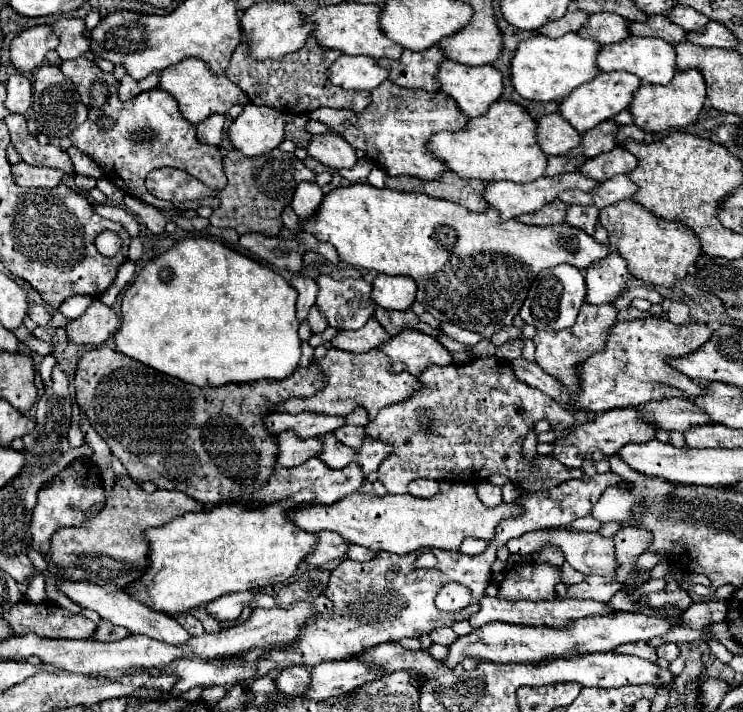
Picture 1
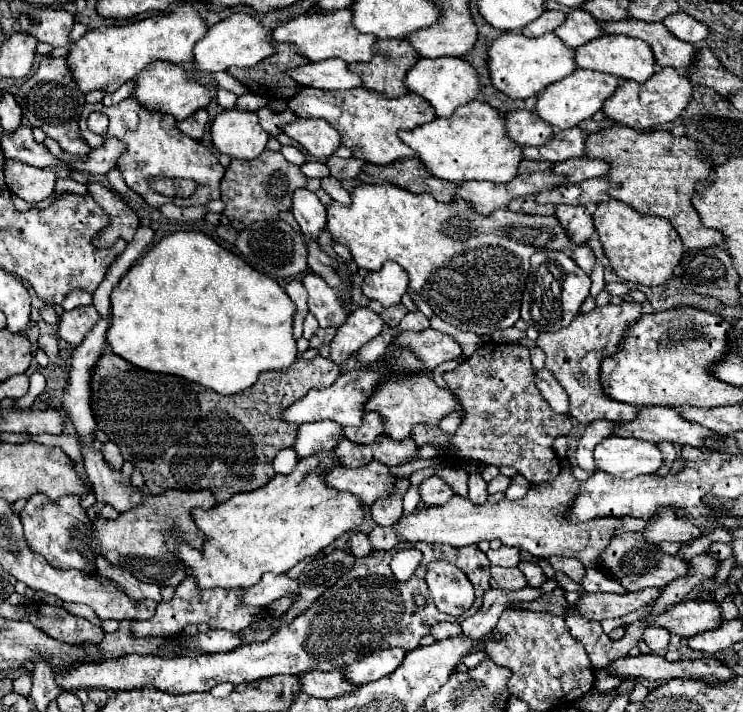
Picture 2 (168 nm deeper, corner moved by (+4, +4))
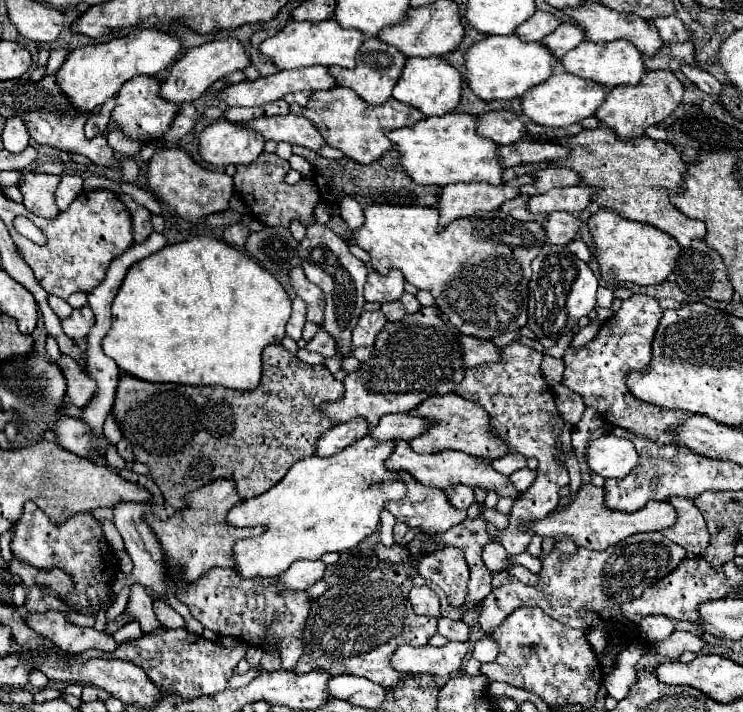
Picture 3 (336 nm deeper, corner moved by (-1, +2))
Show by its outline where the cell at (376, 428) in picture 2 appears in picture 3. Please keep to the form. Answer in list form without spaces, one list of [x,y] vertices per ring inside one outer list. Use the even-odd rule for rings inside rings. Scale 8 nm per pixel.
[[[390,413],[384,415],[378,423],[378,427],[370,429],[370,435],[376,441],[388,441],[388,439],[412,439],[422,435],[428,427],[432,425],[432,421],[422,419],[422,417],[412,417],[408,413]]]

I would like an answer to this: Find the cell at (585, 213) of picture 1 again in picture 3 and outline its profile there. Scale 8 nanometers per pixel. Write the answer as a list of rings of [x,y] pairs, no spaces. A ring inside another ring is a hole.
[[[556,211],[556,213],[550,213],[546,217],[546,221],[542,223],[542,227],[544,227],[548,239],[554,245],[568,245],[578,235],[580,221],[572,213]]]

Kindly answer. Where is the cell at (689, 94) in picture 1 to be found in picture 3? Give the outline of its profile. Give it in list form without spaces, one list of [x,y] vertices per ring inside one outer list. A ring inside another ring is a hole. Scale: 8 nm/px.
[[[646,71],[638,85],[620,85],[616,89],[610,89],[604,103],[598,107],[598,111],[594,111],[594,117],[602,125],[610,127],[616,135],[620,135],[620,139],[640,137],[644,135],[646,127],[664,121],[682,103],[682,95],[684,85],[672,71]]]

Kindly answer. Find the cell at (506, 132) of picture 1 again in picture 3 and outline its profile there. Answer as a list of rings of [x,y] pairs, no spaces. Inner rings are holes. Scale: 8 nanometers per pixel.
[[[448,113],[442,117],[426,117],[412,127],[394,129],[388,139],[400,153],[400,165],[418,185],[450,185],[486,181],[490,185],[502,183],[502,167],[498,163],[498,145],[476,133],[476,117],[466,113]]]

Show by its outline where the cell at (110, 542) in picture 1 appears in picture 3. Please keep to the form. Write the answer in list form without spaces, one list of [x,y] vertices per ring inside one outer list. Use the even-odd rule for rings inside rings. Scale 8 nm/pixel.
[[[216,479],[214,483],[208,483],[206,487],[200,487],[198,491],[186,495],[186,501],[190,503],[190,507],[176,511],[166,521],[160,521],[154,515],[146,517],[146,523],[154,529],[156,537],[160,539],[160,545],[166,553],[168,575],[174,575],[174,581],[182,579],[186,583],[192,583],[212,567],[234,567],[234,543],[240,539],[262,535],[266,529],[238,529],[226,521],[228,511],[242,501],[234,487],[234,479]]]

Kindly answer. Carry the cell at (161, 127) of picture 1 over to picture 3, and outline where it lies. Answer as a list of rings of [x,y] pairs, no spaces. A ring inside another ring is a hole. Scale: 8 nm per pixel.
[[[158,149],[152,155],[146,179],[148,179],[148,187],[152,189],[152,193],[160,201],[168,203],[180,217],[184,217],[190,223],[202,223],[208,215],[226,211],[232,199],[232,189],[234,189],[230,175],[200,167],[182,149]]]

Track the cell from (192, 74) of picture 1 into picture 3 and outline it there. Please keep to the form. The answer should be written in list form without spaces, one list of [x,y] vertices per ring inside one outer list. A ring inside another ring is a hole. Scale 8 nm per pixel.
[[[134,77],[128,83],[124,83],[122,89],[116,95],[116,107],[114,107],[112,115],[110,115],[110,119],[118,125],[118,129],[126,137],[130,137],[130,139],[134,139],[138,143],[164,137],[164,133],[172,125],[172,119],[178,113],[178,105],[166,103],[158,95],[158,87],[160,87],[160,81],[156,81],[154,77]]]

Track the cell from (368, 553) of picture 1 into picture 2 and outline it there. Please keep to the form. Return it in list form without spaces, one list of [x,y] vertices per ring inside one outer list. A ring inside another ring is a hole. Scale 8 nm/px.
[[[375,525],[375,527],[371,529],[371,533],[369,533],[369,541],[371,541],[371,545],[373,545],[375,551],[393,549],[393,547],[399,543],[391,527],[377,527],[377,525]]]

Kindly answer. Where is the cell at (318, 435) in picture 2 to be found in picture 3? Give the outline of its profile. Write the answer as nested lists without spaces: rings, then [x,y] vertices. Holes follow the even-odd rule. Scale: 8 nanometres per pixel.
[[[352,419],[346,423],[338,423],[336,427],[328,429],[316,447],[316,455],[318,457],[330,457],[338,451],[342,451],[344,447],[356,443],[358,439],[362,439],[364,435],[368,435],[368,423],[366,419]]]

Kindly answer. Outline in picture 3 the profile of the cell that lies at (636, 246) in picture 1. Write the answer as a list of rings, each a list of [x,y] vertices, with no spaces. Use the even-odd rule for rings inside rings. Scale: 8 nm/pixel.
[[[600,209],[588,219],[588,229],[596,247],[596,259],[600,265],[600,277],[608,285],[618,283],[636,283],[636,285],[658,285],[674,269],[676,257],[680,255],[680,245],[668,233],[644,225],[632,219],[626,219],[614,211]]]

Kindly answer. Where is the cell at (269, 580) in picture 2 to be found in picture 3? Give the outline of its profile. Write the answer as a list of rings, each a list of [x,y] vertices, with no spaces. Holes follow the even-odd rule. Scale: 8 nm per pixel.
[[[296,561],[286,569],[286,573],[280,575],[280,581],[286,589],[308,589],[316,581],[324,577],[326,563],[324,561]]]

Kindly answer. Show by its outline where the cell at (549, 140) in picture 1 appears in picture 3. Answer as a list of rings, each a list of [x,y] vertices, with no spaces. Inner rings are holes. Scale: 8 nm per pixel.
[[[488,111],[478,115],[476,131],[478,135],[494,141],[496,145],[516,143],[526,135],[524,123],[518,119],[518,115],[510,111]]]

